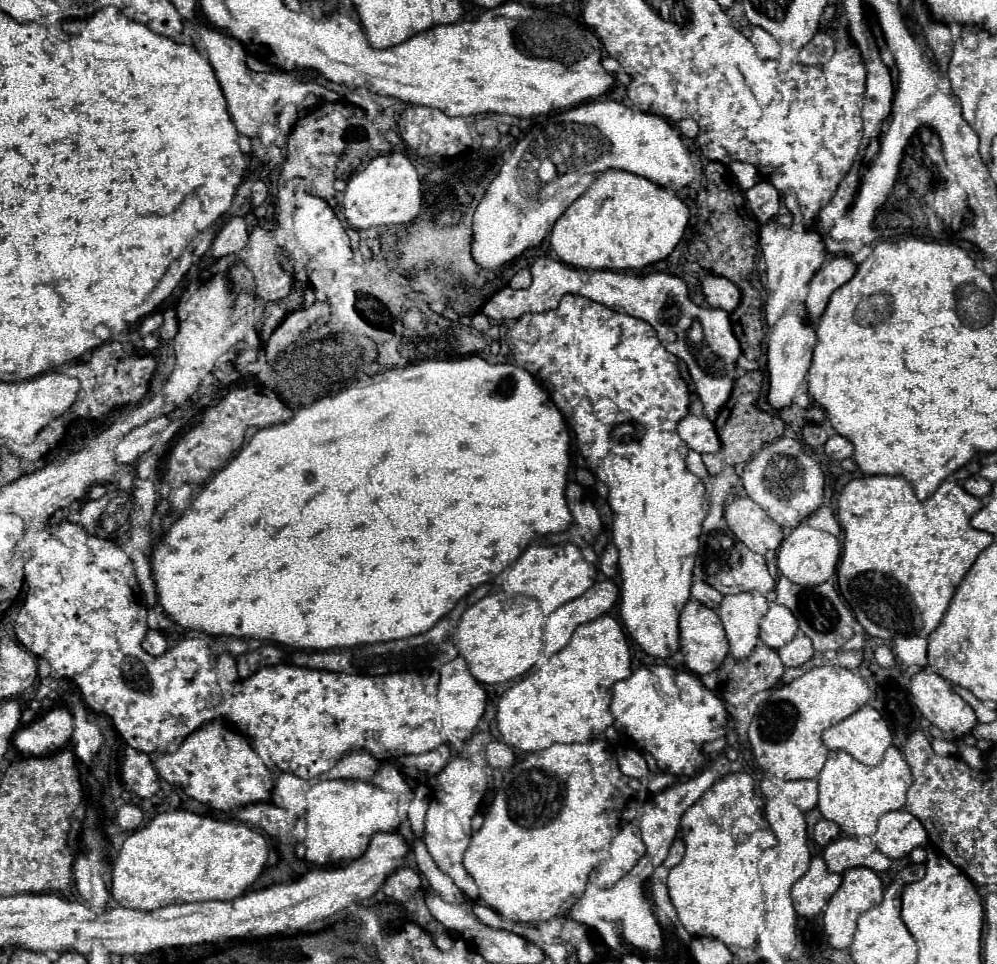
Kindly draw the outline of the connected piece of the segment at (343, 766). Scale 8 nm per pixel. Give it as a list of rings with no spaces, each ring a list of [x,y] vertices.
[[[354,751],[354,753],[344,755],[334,769],[320,775],[318,779],[322,781],[322,779],[340,779],[340,777],[350,779],[352,777],[352,779],[366,779],[368,781],[380,763],[382,761],[376,759],[374,755],[370,755],[368,751]]]

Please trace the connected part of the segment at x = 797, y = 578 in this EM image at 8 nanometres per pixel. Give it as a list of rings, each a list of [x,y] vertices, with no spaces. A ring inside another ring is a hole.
[[[800,523],[790,531],[790,535],[782,541],[776,557],[776,565],[790,581],[798,585],[818,585],[832,577],[840,559],[840,545],[832,533],[814,529],[806,523]]]

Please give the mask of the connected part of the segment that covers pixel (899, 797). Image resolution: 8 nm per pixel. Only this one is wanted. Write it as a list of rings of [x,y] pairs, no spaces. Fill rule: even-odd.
[[[888,747],[884,759],[876,767],[862,765],[846,751],[830,751],[818,775],[820,811],[826,819],[836,821],[852,837],[870,837],[876,831],[878,819],[896,809],[904,809],[906,793],[914,781],[910,767],[896,747]]]

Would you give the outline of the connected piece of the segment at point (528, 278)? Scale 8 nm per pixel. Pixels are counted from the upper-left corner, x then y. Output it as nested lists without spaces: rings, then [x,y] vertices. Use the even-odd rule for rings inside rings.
[[[522,269],[522,271],[518,271],[518,273],[512,277],[510,287],[520,289],[520,287],[528,287],[530,283],[532,283],[532,273],[530,273],[530,269]]]

